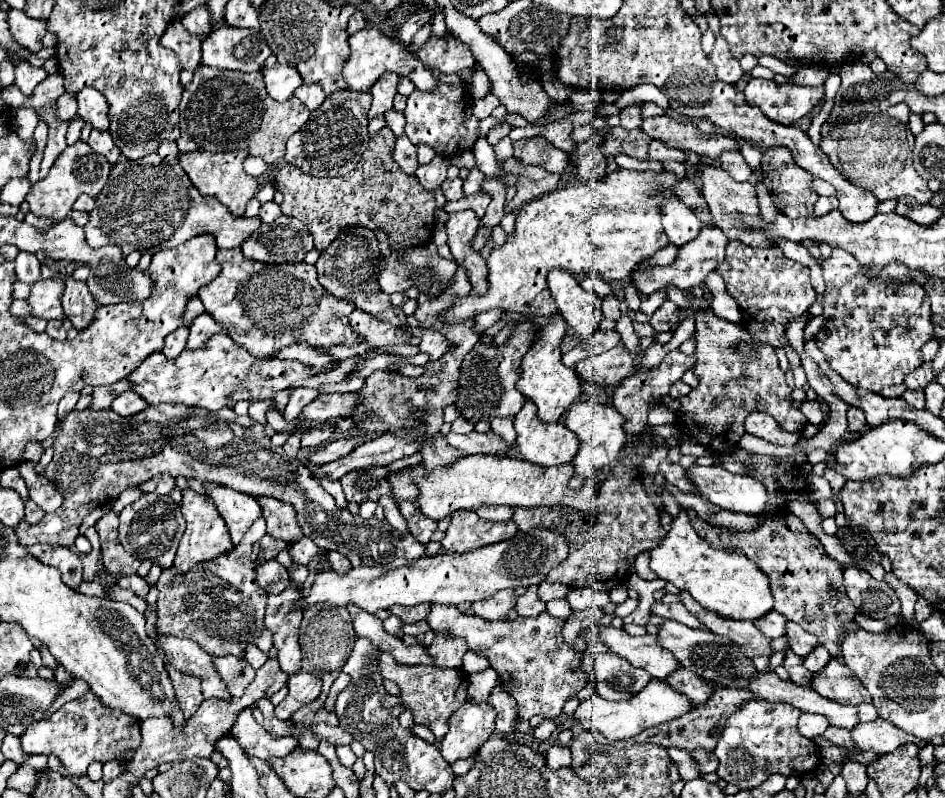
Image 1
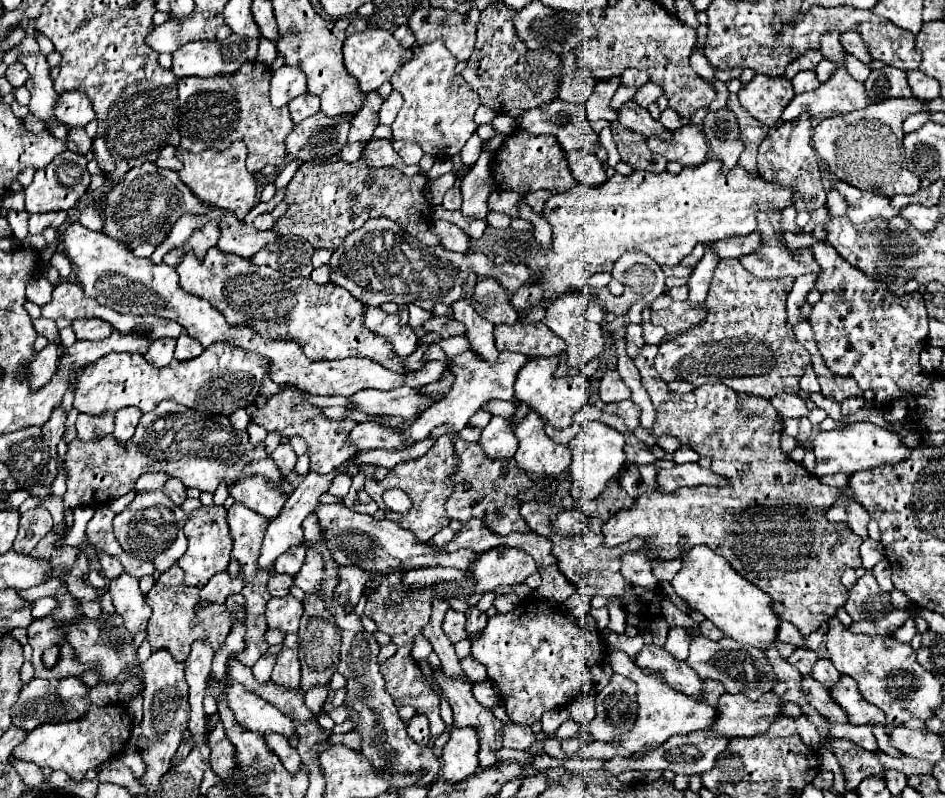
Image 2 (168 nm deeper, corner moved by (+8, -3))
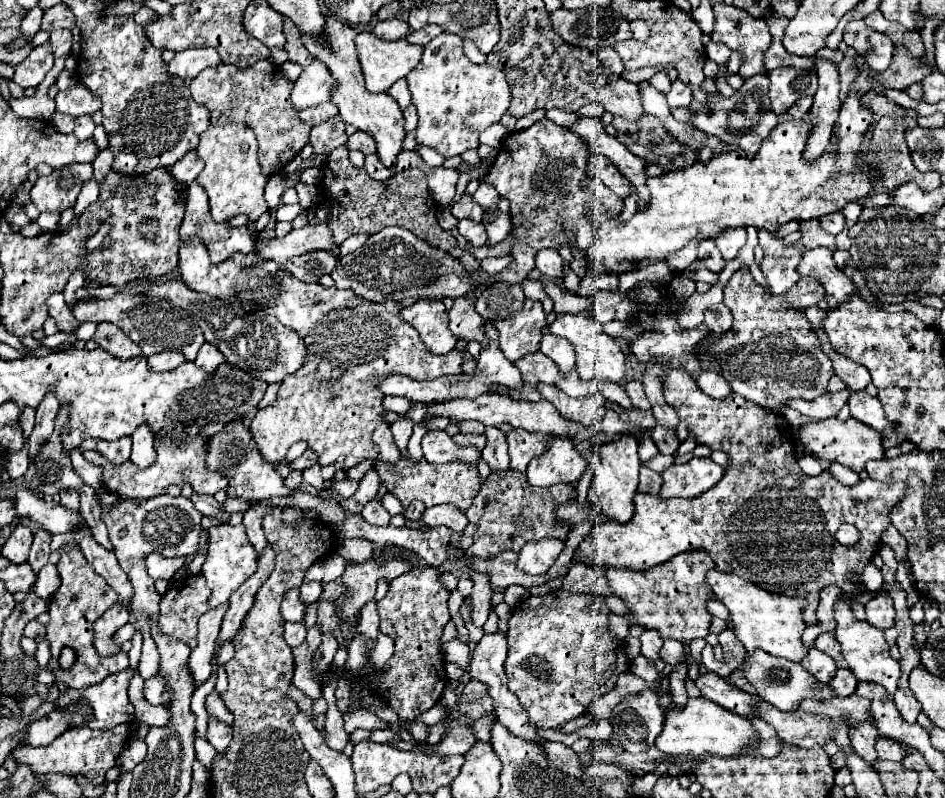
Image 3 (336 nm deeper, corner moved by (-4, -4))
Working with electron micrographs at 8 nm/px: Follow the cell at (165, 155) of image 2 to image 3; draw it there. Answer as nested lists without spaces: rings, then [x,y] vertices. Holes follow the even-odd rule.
[[[193,152],[193,154],[187,154],[185,158],[181,158],[181,162],[175,162],[169,170],[171,170],[171,174],[173,174],[179,182],[183,182],[183,184],[189,186],[189,184],[201,174],[203,162],[201,162],[201,158],[197,158],[197,154]]]

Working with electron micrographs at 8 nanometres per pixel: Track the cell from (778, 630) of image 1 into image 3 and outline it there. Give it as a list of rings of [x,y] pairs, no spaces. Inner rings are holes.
[[[829,632],[829,634],[821,634],[821,636],[817,638],[815,646],[817,646],[817,650],[829,654],[831,658],[837,658],[837,656],[841,654],[841,646],[839,646],[839,642],[837,642],[837,638],[835,638],[833,632]]]

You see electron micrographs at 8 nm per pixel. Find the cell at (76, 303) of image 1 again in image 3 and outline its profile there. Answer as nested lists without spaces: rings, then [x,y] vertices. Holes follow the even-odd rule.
[[[99,324],[97,332],[95,332],[95,342],[99,342],[99,346],[103,350],[107,350],[109,354],[113,354],[115,358],[121,360],[129,360],[135,356],[143,356],[141,348],[137,344],[133,344],[117,326],[113,324]]]

